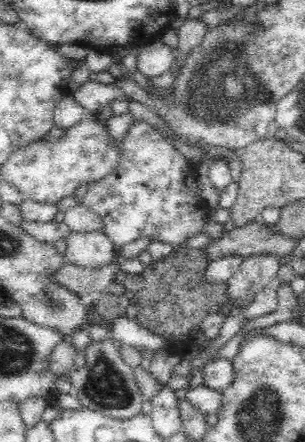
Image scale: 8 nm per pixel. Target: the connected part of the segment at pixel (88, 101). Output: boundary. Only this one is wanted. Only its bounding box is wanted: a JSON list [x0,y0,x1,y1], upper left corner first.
[72,78,126,115]

